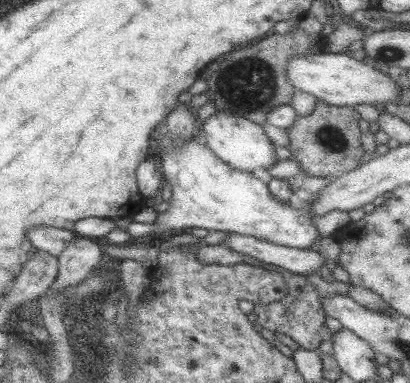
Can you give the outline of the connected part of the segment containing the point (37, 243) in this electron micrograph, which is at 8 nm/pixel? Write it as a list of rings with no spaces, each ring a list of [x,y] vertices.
[[[39,226],[31,228],[31,232],[27,234],[31,243],[41,251],[46,251],[55,257],[59,257],[64,249],[78,235],[73,230],[55,228],[53,226]]]

